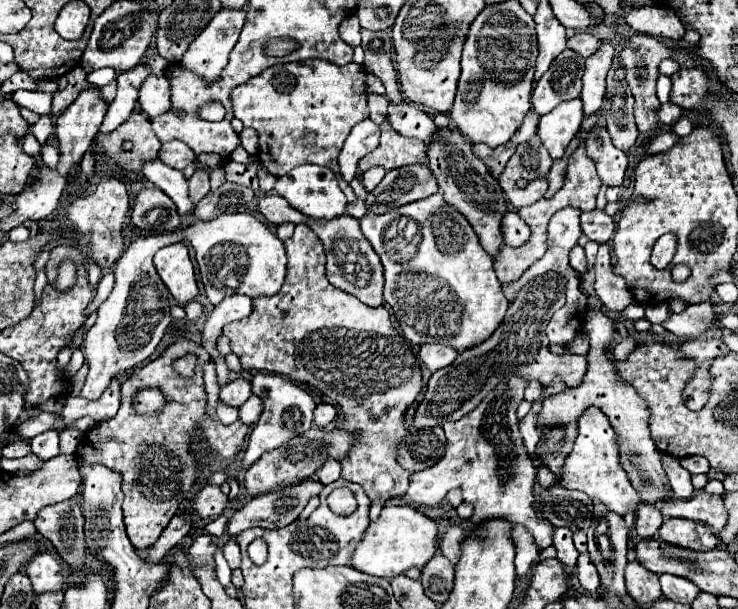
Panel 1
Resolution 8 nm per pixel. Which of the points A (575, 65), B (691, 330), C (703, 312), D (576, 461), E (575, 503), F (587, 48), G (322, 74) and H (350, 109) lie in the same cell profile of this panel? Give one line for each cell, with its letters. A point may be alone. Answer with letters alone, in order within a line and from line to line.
A
B C
D
E
F
G H

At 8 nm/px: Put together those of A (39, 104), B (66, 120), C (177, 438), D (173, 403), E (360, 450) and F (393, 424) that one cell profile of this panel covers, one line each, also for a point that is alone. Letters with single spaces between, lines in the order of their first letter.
A
B
C D
E F

